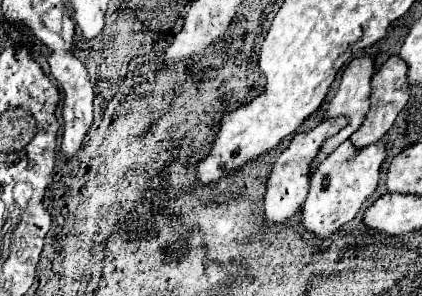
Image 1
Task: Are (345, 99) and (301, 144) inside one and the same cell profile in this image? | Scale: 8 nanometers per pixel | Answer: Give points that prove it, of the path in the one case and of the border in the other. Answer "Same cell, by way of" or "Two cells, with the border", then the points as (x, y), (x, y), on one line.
Two cells, with the border (316, 160), (324, 143), (348, 126), (348, 118), (346, 116), (326, 118)

